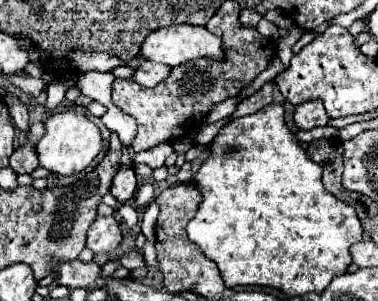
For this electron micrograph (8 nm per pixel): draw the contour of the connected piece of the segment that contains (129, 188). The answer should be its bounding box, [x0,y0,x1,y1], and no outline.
[110,166,136,204]

